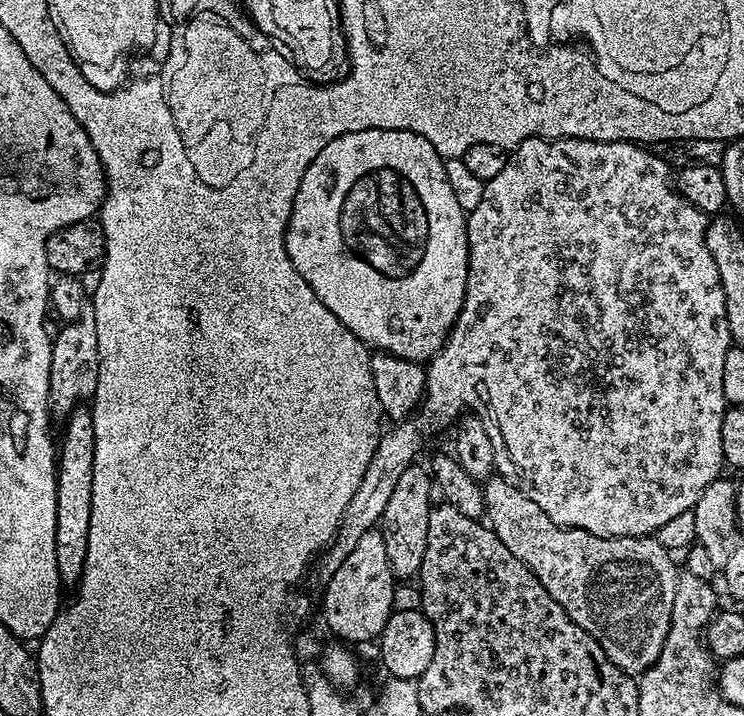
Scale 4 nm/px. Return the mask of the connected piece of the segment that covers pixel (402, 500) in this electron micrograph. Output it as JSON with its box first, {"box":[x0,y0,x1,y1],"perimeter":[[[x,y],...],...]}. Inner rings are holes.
{"box":[378,462,434,582],"perimeter":[[[413,462],[409,468],[402,470],[398,483],[390,494],[390,502],[386,502],[386,510],[382,510],[378,530],[382,534],[382,542],[386,542],[386,558],[390,570],[397,581],[403,582],[419,577],[422,558],[426,554],[426,538],[428,537],[428,519],[432,514],[434,501],[430,496],[432,477],[429,469]]]}

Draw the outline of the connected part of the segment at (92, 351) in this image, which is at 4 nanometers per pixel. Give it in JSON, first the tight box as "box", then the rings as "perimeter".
{"box":[48,310,98,422],"perimeter":[[[91,310],[81,311],[76,320],[63,325],[60,333],[52,336],[50,354],[50,394],[48,410],[53,421],[63,422],[77,406],[96,395],[98,386],[98,326]]]}

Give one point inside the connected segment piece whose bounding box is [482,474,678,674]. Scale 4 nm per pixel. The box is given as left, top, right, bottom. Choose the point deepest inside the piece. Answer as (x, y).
(620, 589)

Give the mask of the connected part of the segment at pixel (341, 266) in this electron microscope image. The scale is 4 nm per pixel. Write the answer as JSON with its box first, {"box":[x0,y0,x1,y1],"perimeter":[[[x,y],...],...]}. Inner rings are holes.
{"box":[284,128,468,362],"perimeter":[[[367,128],[357,132],[347,132],[334,142],[330,142],[310,162],[302,182],[298,186],[298,194],[292,203],[292,213],[288,219],[288,228],[284,231],[284,245],[286,254],[290,254],[290,262],[294,262],[294,270],[306,278],[310,290],[318,294],[322,306],[342,322],[351,332],[367,344],[369,349],[377,352],[388,352],[392,356],[427,362],[435,356],[436,352],[446,342],[449,330],[454,326],[458,314],[464,305],[464,291],[468,277],[468,222],[462,206],[458,206],[454,198],[454,190],[450,190],[450,181],[446,178],[444,160],[422,138],[406,130],[393,128]]]}

